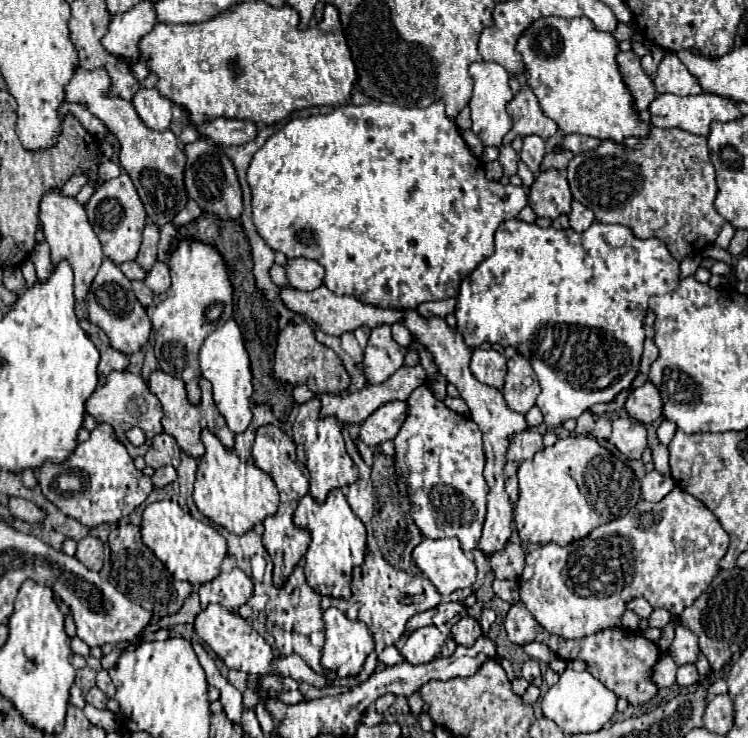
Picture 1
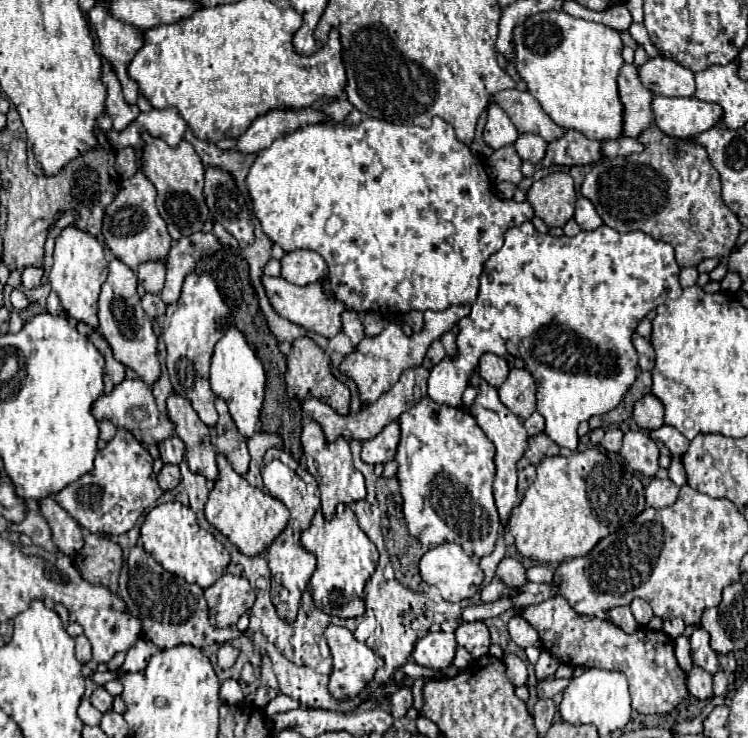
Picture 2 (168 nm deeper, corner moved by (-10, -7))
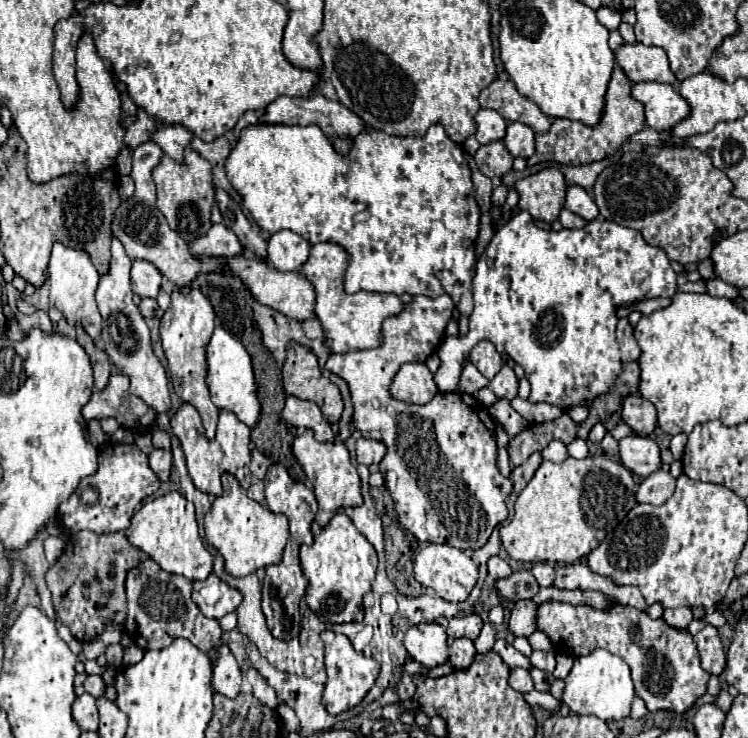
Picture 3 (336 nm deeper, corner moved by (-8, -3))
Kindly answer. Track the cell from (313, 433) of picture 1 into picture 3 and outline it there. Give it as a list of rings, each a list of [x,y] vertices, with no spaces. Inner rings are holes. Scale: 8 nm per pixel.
[[[304,431],[300,437],[296,437],[296,441],[292,443],[292,453],[298,459],[298,463],[302,465],[308,481],[312,483],[316,501],[318,501],[318,515],[316,521],[318,525],[326,527],[328,521],[332,519],[332,515],[340,509],[340,507],[358,507],[362,505],[362,493],[360,493],[360,477],[356,467],[350,461],[348,449],[344,447],[342,441],[336,443],[320,443],[314,439],[312,431]]]

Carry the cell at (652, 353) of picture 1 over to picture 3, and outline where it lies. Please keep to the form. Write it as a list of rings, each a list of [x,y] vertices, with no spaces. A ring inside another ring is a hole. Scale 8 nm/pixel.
[[[620,317],[618,319],[618,325],[616,325],[616,341],[618,341],[618,347],[622,351],[622,359],[624,361],[636,361],[640,357],[640,347],[634,339],[634,333],[632,333],[632,325],[628,323],[626,317]]]

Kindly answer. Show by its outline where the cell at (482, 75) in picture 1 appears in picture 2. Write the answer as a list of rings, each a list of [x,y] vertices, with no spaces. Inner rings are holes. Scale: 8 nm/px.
[[[490,103],[488,121],[484,127],[484,141],[492,149],[500,149],[500,147],[512,145],[516,139],[518,139],[518,131],[512,125],[506,111],[502,111],[502,107],[498,103]]]

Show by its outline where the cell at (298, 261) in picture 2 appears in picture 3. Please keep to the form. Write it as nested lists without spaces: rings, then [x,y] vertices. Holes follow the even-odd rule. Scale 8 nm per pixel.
[[[276,231],[268,239],[268,259],[278,271],[300,269],[310,255],[310,243],[294,231]]]

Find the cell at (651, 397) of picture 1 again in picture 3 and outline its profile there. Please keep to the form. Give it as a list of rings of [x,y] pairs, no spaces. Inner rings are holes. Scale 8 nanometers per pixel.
[[[628,395],[622,405],[622,421],[630,425],[636,435],[646,437],[656,427],[656,407],[640,395]]]

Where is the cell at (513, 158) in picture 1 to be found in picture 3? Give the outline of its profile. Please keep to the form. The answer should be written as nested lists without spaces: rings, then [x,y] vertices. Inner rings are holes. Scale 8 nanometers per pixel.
[[[494,141],[488,145],[482,145],[476,155],[474,161],[478,165],[478,169],[486,175],[486,177],[502,177],[512,169],[512,161],[514,157],[508,153],[508,149],[504,147],[504,141]]]

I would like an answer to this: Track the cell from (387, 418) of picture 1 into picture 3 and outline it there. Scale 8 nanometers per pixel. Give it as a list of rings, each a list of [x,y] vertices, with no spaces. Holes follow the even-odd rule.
[[[360,437],[356,441],[356,461],[364,463],[364,465],[372,465],[372,463],[380,463],[380,459],[384,457],[386,447],[380,441],[374,439],[364,439]]]

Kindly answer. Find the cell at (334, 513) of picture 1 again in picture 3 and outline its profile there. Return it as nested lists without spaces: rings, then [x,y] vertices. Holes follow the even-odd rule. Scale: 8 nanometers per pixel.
[[[336,513],[324,529],[318,529],[314,545],[300,547],[300,565],[308,579],[306,603],[324,623],[350,623],[364,619],[362,597],[370,591],[378,557],[374,547],[362,533],[358,533],[346,513]]]

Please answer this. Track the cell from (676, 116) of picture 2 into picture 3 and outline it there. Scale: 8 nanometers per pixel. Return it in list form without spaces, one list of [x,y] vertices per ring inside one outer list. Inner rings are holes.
[[[636,83],[632,97],[644,105],[646,125],[656,131],[668,131],[678,121],[688,117],[690,107],[668,83]]]

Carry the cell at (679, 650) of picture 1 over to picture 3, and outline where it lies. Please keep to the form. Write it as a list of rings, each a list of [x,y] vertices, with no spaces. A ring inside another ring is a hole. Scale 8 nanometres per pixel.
[[[706,625],[700,633],[696,633],[694,639],[696,639],[698,651],[700,651],[702,667],[712,675],[720,675],[724,671],[724,665],[726,665],[726,655],[724,655],[716,627]]]

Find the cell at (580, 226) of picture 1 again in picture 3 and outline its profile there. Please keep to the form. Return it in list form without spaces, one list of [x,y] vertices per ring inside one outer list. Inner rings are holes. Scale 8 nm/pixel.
[[[578,185],[568,187],[566,191],[566,209],[570,209],[572,213],[584,217],[586,221],[592,221],[598,217],[598,207],[594,203],[594,199],[590,197],[590,193]]]

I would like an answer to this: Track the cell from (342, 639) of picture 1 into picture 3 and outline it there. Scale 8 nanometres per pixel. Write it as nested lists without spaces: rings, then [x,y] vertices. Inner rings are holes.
[[[324,631],[320,633],[320,639],[324,641],[324,663],[326,663],[326,675],[328,675],[322,703],[330,715],[338,715],[342,711],[356,707],[366,697],[366,693],[374,687],[380,665],[374,659],[366,659],[362,653],[354,651],[346,635]]]

